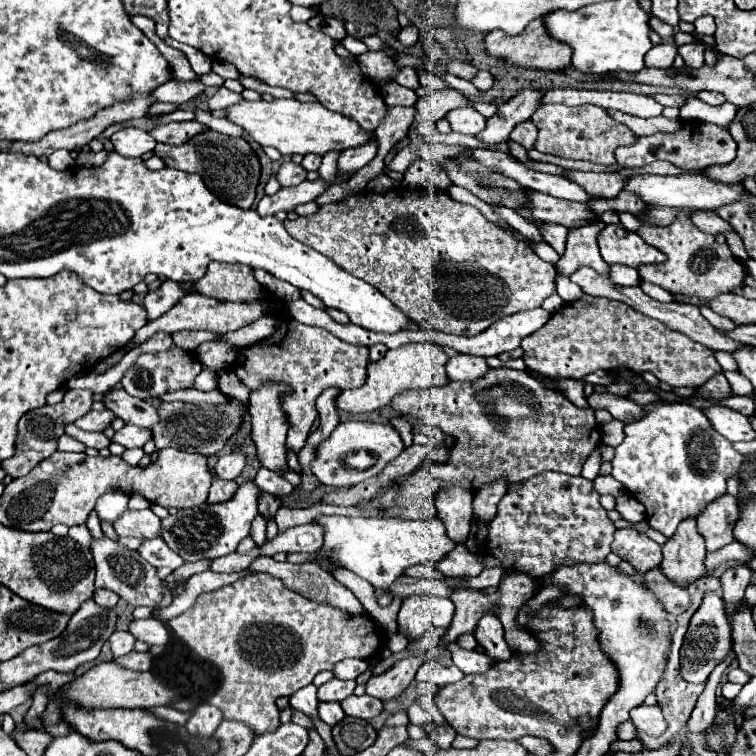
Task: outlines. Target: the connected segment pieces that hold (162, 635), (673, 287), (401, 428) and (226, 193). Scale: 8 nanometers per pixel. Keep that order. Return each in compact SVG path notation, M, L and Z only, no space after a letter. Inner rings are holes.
M147 618L147 620L133 620L129 624L129 632L137 638L147 642L149 646L165 646L169 642L169 632L165 628L163 622L155 620L155 618Z
M679 216L671 226L657 228L657 226L643 226L639 228L639 236L667 254L667 262L663 264L647 264L639 266L639 276L643 282L657 284L671 294L687 294L703 300L713 300L723 292L731 292L735 286L745 282L747 270L745 266L733 256L729 244L717 244L711 234L697 230L687 216Z
M391 416L391 418L389 418L389 424L393 424L393 428L395 428L399 434L403 434L405 446L411 446L411 444L413 444L413 428L411 428L411 424L409 424L405 418Z
M207 130L199 136L195 136L191 142L181 144L181 146L169 146L169 144L157 144L155 146L155 156L159 156L165 166L185 170L185 172L195 172L205 176L203 182L207 188L221 198L227 204L235 204L241 208L251 208L255 200L255 186L259 182L259 160L251 146L243 138L231 138L227 134L219 134L215 130Z

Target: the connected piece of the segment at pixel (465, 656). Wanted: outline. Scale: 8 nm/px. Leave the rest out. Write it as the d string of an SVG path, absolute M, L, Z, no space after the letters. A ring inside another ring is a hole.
M453 644L451 648L451 656L453 656L453 664L463 672L463 674L477 674L477 672L485 672L493 666L493 660L485 654L485 652L477 652L477 650L461 650L457 644Z

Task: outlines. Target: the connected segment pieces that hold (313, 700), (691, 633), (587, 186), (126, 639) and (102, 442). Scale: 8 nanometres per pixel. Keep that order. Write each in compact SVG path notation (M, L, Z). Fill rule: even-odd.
M309 684L301 690L297 690L293 696L291 696L291 706L295 710L301 710L305 712L307 716L311 718L319 718L317 716L317 706L319 706L319 700L317 700L317 686L315 684Z
M709 590L709 592L705 592L701 606L693 614L693 618L689 622L689 630L687 630L683 646L681 646L681 676L687 682L695 682L695 684L705 682L709 678L711 670L719 662L723 662L723 658L727 658L731 648L733 648L733 640L731 640L731 628L729 628L723 600L721 600L719 592Z
M565 170L565 178L579 184L593 198L615 198L623 189L625 176L621 174L597 174L597 172L575 172Z
M115 630L115 632L111 634L109 642L111 642L113 656L115 656L115 658L119 658L119 656L123 656L123 654L127 654L127 652L131 652L131 650L133 650L135 638L133 638L129 632L125 632L125 630Z
M67 424L67 426L65 426L65 432L67 432L69 436L73 436L73 438L77 438L77 440L87 447L95 448L97 450L106 448L111 443L109 438L107 438L103 432L87 432L79 430L79 428L75 428L73 424Z

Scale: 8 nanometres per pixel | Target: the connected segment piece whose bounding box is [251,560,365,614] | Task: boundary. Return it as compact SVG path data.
M257 560L255 564L251 564L251 568L253 568L255 572L265 572L265 574L269 574L269 576L273 576L273 578L279 578L289 590L293 590L293 592L305 596L307 600L313 600L313 602L319 602L319 604L329 604L329 606L335 606L335 608L339 608L339 610L343 610L343 612L349 612L349 614L365 614L365 608L363 608L363 604L355 598L355 594L353 594L349 588L345 588L341 582L337 582L327 570L323 570L323 568L317 566L317 564L307 562L307 564L295 564L295 566L293 566L291 562Z

